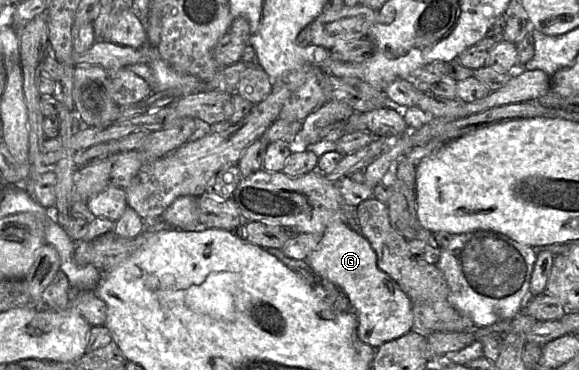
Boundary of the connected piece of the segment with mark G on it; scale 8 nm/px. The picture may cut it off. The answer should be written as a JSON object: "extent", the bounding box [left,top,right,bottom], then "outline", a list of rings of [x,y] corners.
{"extent":[306,177,412,349],"outline":[[[349,177],[336,182],[344,204],[333,226],[327,226],[319,245],[306,259],[315,274],[330,281],[348,297],[357,316],[357,335],[361,342],[377,349],[382,344],[397,339],[412,330],[412,302],[399,285],[377,266],[377,255],[360,233],[356,207],[373,198],[373,188],[355,183]]]}

